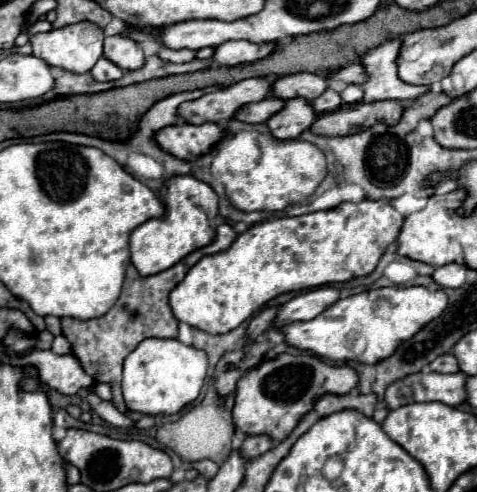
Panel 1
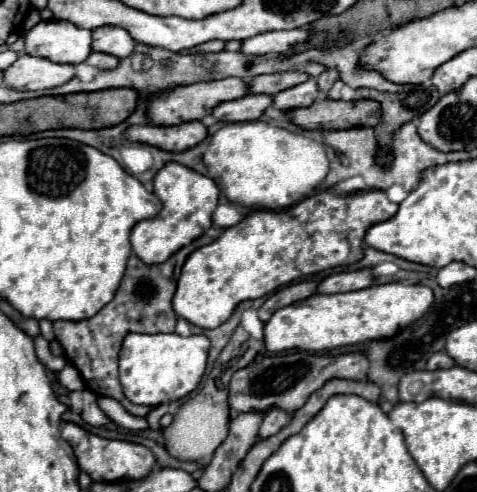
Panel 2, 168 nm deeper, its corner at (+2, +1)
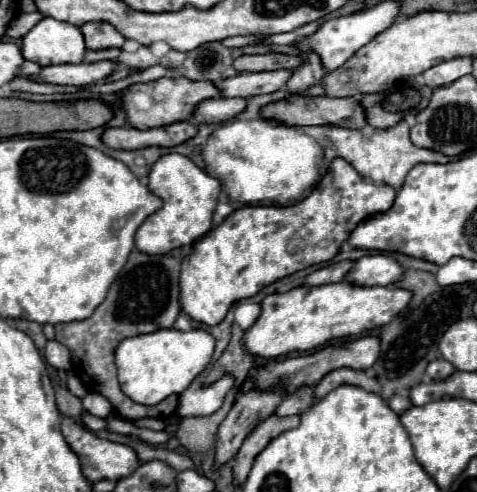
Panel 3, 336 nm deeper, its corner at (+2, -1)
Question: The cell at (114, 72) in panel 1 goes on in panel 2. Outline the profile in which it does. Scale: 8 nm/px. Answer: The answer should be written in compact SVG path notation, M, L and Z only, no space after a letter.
M92 52L92 54L88 56L86 64L98 66L98 68L102 68L102 70L112 70L112 68L118 66L118 58L116 58L116 56L108 56L108 54L104 54L104 52Z

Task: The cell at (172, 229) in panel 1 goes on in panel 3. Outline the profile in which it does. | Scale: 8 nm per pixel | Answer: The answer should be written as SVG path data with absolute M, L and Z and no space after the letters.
M166 154L150 170L150 192L162 198L164 206L148 216L136 232L136 248L150 256L168 254L174 248L194 244L212 228L212 212L218 204L220 182L200 170L190 158L182 154Z

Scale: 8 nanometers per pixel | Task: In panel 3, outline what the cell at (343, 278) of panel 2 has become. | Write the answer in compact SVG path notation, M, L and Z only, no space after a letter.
M376 253L356 260L344 280L356 286L388 286L400 280L402 272L402 266L394 258Z

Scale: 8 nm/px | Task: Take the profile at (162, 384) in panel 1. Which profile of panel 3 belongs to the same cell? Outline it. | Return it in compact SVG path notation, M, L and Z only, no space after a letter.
M156 330L152 334L140 334L134 338L124 338L116 348L116 366L118 366L118 382L122 392L132 398L136 404L158 404L172 394L182 394L192 380L210 364L214 352L214 338L206 330Z

